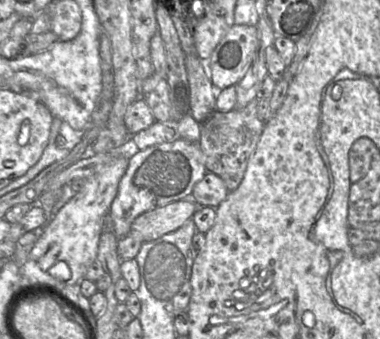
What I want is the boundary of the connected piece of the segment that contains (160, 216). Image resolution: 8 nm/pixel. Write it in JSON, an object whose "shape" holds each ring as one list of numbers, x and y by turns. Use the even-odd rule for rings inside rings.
{"shape":[[181,200,144,212,135,218,128,235,143,243,154,241,179,229,198,208,192,200]]}

